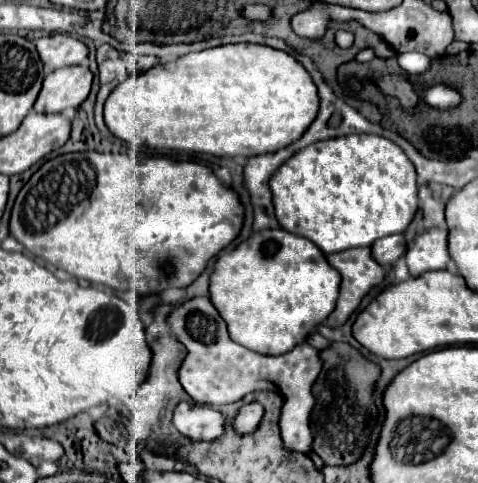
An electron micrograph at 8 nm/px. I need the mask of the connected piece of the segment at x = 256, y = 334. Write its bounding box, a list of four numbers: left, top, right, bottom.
[209,228,339,354]

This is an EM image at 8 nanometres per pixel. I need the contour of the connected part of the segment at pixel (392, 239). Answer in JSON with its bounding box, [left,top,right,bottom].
[371,234,407,266]

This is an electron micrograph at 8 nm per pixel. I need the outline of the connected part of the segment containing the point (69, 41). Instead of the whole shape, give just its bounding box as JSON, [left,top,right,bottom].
[37,34,87,70]

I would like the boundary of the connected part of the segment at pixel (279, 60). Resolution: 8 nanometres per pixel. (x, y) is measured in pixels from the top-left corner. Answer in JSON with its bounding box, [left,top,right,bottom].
[103,44,319,160]

